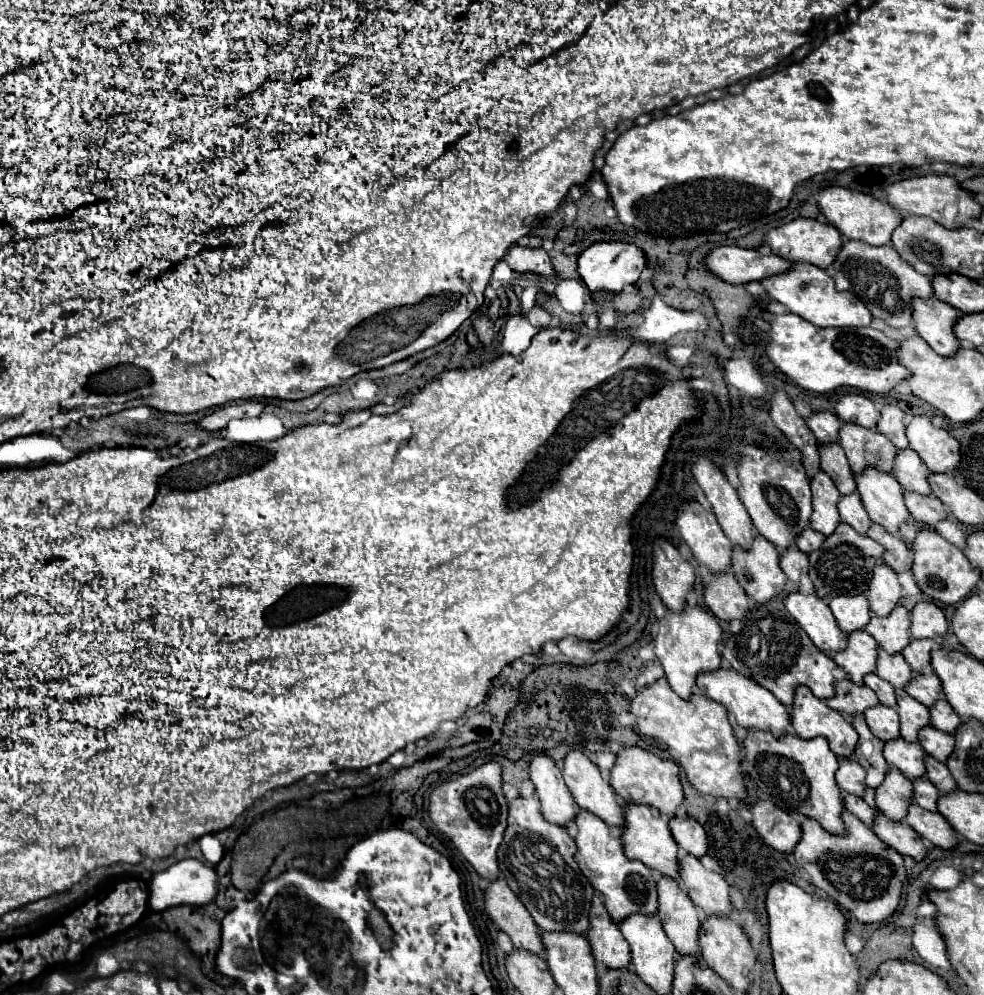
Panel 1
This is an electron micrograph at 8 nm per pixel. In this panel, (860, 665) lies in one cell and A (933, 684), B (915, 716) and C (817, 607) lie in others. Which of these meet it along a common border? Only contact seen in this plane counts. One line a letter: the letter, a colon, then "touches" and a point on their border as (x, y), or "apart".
A: apart
B: apart
C: touches (839, 649)

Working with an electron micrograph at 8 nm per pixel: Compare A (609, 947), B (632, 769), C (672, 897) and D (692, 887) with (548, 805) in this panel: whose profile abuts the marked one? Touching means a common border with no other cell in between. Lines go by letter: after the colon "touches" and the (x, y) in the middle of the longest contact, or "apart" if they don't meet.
A: apart
B: apart
C: apart
D: apart

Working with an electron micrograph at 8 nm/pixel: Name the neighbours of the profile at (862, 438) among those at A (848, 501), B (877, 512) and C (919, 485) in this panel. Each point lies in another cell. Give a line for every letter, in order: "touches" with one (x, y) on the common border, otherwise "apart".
A: apart
B: touches (874, 466)
C: touches (894, 460)

